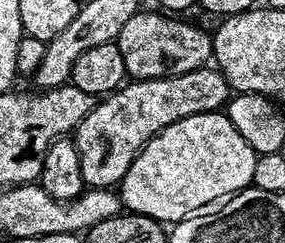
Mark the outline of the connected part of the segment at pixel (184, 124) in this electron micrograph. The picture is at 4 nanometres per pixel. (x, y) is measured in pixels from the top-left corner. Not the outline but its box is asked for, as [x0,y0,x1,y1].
[118,112,257,224]

